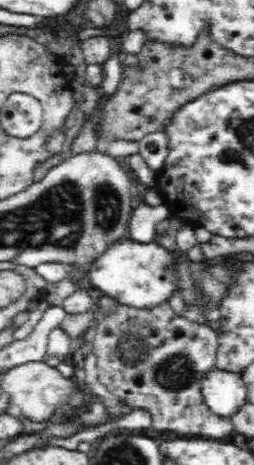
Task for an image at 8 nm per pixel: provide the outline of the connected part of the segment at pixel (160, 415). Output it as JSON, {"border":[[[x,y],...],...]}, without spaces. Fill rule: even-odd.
{"border":[[[117,302],[113,314],[100,316],[91,352],[96,357],[98,380],[134,409],[146,409],[152,414],[152,428],[174,430],[178,434],[200,434],[210,438],[224,438],[232,430],[232,421],[210,412],[201,393],[201,381],[213,370],[217,359],[218,334],[209,325],[190,322],[172,312],[170,303],[152,309],[136,309]]]}

